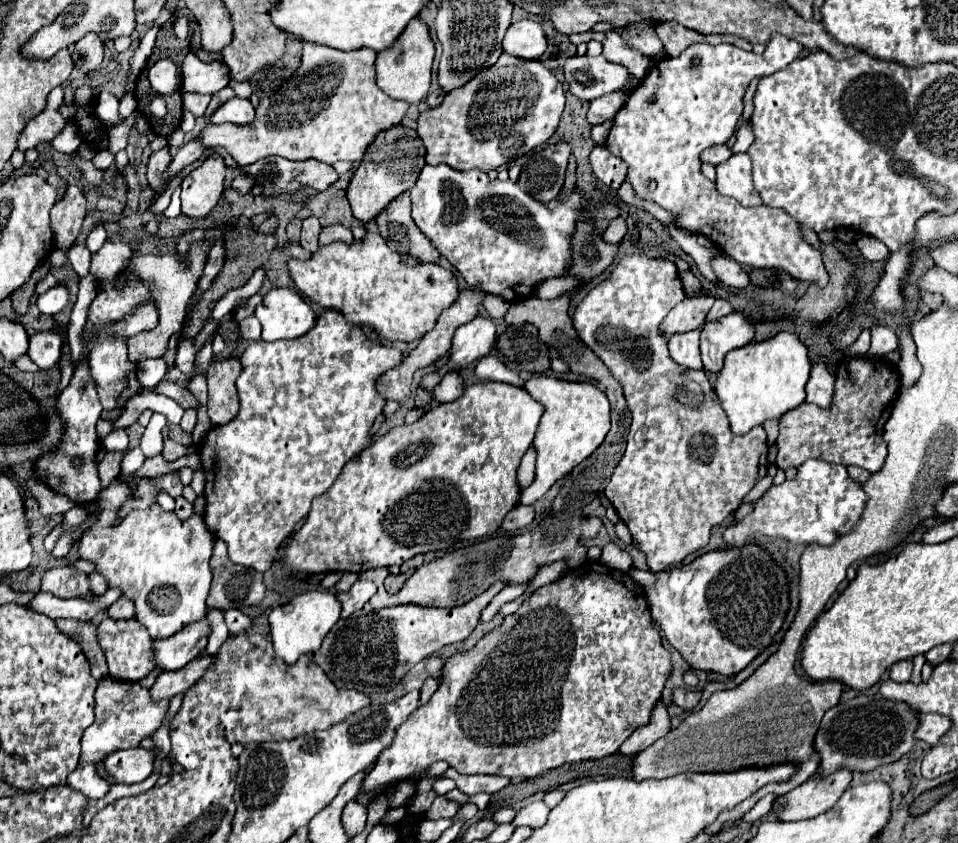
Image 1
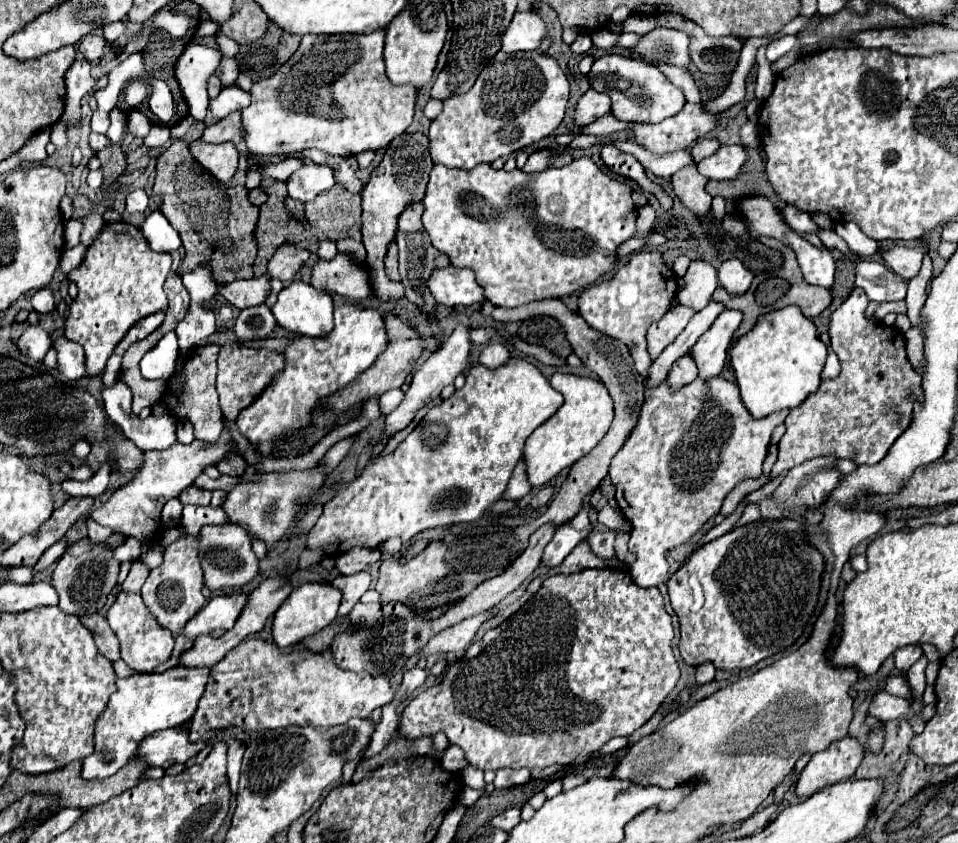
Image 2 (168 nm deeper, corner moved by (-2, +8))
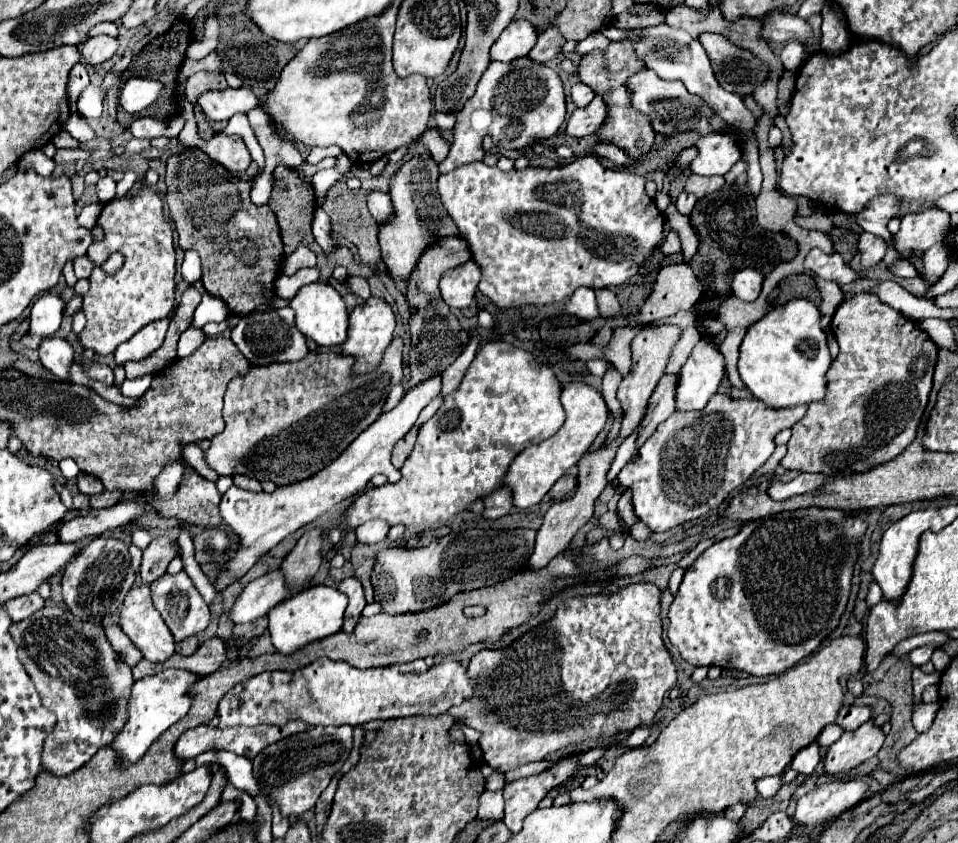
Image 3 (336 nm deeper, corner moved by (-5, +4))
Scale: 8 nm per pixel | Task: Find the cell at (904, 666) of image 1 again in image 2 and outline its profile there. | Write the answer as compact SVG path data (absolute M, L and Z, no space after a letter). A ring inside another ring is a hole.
M905 646L901 650L895 652L895 666L899 672L907 672L919 658L921 658L923 650L921 646Z

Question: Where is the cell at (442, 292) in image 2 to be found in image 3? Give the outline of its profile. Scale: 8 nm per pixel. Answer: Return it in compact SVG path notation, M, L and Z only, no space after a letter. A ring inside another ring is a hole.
M468 260L448 270L440 280L442 300L450 308L466 308L476 294L480 278L482 278L482 270L474 260Z

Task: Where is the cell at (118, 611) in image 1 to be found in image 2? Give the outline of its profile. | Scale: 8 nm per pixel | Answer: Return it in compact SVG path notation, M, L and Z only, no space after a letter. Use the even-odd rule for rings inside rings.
M135 560L133 566L131 566L129 576L121 584L121 590L123 592L139 592L141 586L143 586L143 582L145 582L145 578L147 578L147 574L149 574L149 568L141 560Z

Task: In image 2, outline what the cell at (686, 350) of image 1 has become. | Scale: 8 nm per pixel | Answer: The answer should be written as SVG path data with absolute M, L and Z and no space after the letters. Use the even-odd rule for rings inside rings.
M687 352L687 354L683 354L681 358L675 360L675 364L673 364L667 380L669 380L671 388L679 388L679 386L685 386L685 384L693 382L697 378L697 374L699 374L697 364L693 362L691 352Z

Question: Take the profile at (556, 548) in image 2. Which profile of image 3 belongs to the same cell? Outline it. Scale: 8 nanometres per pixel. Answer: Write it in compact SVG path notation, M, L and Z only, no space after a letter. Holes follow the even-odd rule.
M636 430L632 432L632 436L628 436L628 442L624 442L624 444L618 448L616 460L612 462L612 468L610 468L610 472L608 472L608 482L612 482L612 480L618 476L620 468L622 468L624 464L628 464L628 460L634 456L634 452L636 452Z

